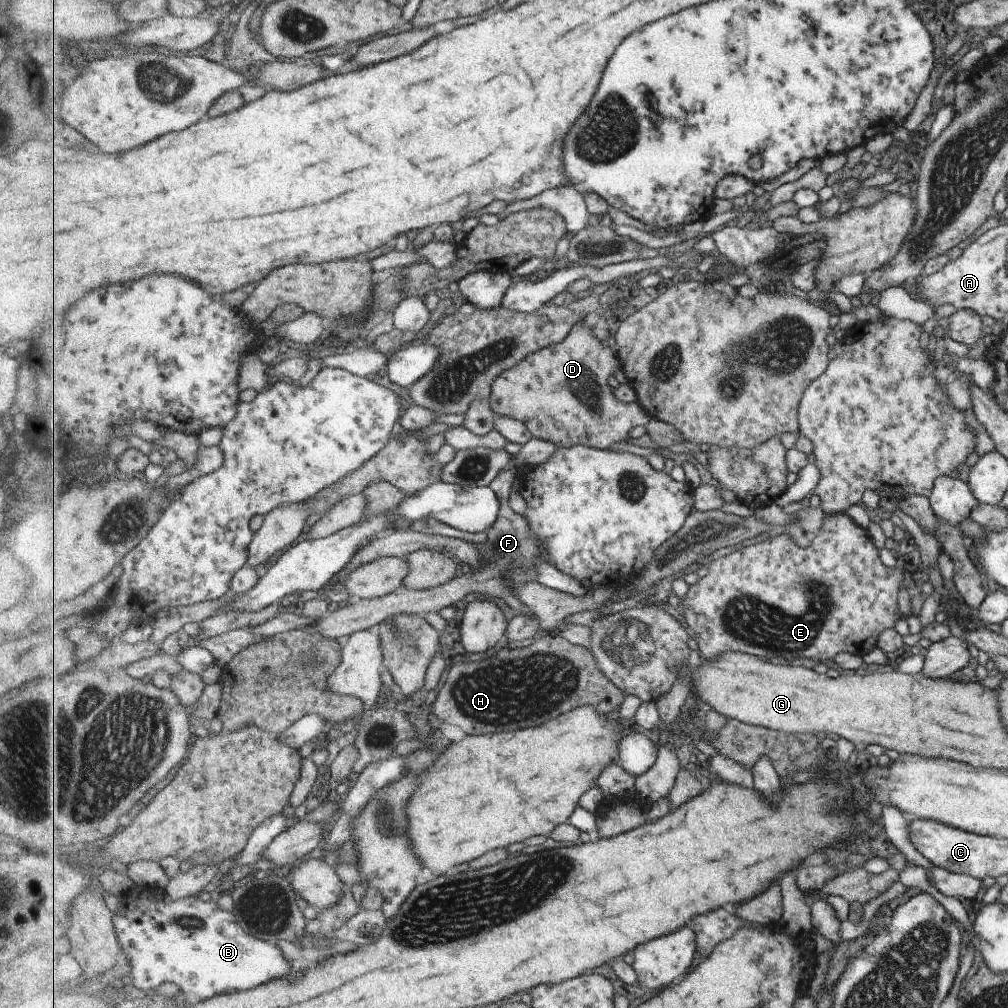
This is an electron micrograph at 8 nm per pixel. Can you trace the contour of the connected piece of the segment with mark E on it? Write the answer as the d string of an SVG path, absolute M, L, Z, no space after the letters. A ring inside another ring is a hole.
M845 513L824 514L820 531L817 535L812 535L805 546L800 546L794 537L784 533L761 543L742 547L725 557L712 561L708 566L708 574L690 586L687 594L678 604L678 608L685 616L688 626L695 632L701 656L710 661L714 661L714 658L720 657L727 651L741 651L766 661L778 663L791 662L795 658L811 658L818 663L828 663L832 662L832 658L837 652L851 652L851 654L862 657L875 648L877 636L883 630L893 628L897 619L897 592L899 592L899 586L909 580L908 573L904 573L896 567L885 567L877 556L877 551L875 546L871 544L867 532L861 530L861 527L856 525Z

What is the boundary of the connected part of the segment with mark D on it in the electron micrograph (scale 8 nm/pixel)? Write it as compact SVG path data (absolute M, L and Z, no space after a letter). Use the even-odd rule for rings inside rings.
M580 320L563 342L529 355L522 363L503 372L492 384L490 407L497 415L521 420L536 438L551 440L559 448L585 445L607 449L621 440L637 443L633 442L630 432L635 427L647 426L651 416L638 402L624 403L614 395L611 376L619 367L621 364L617 351L597 340L591 327L581 324Z

